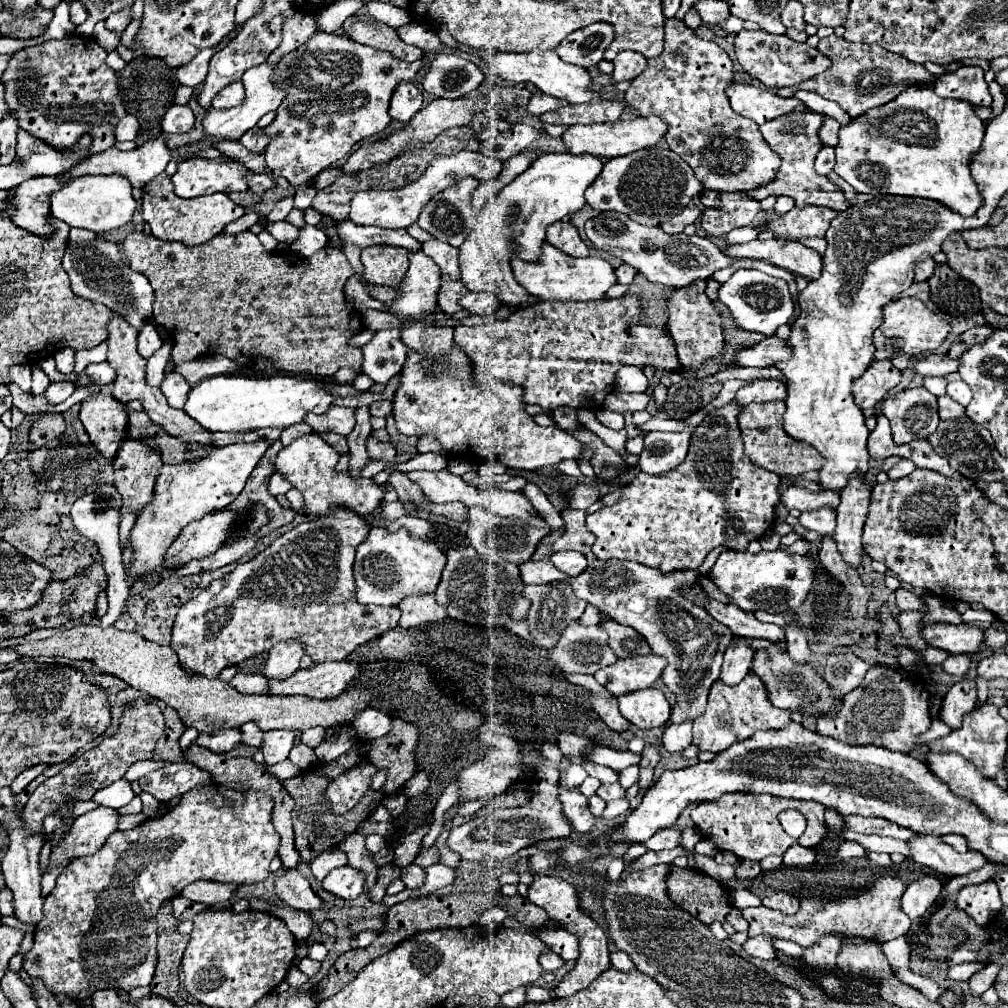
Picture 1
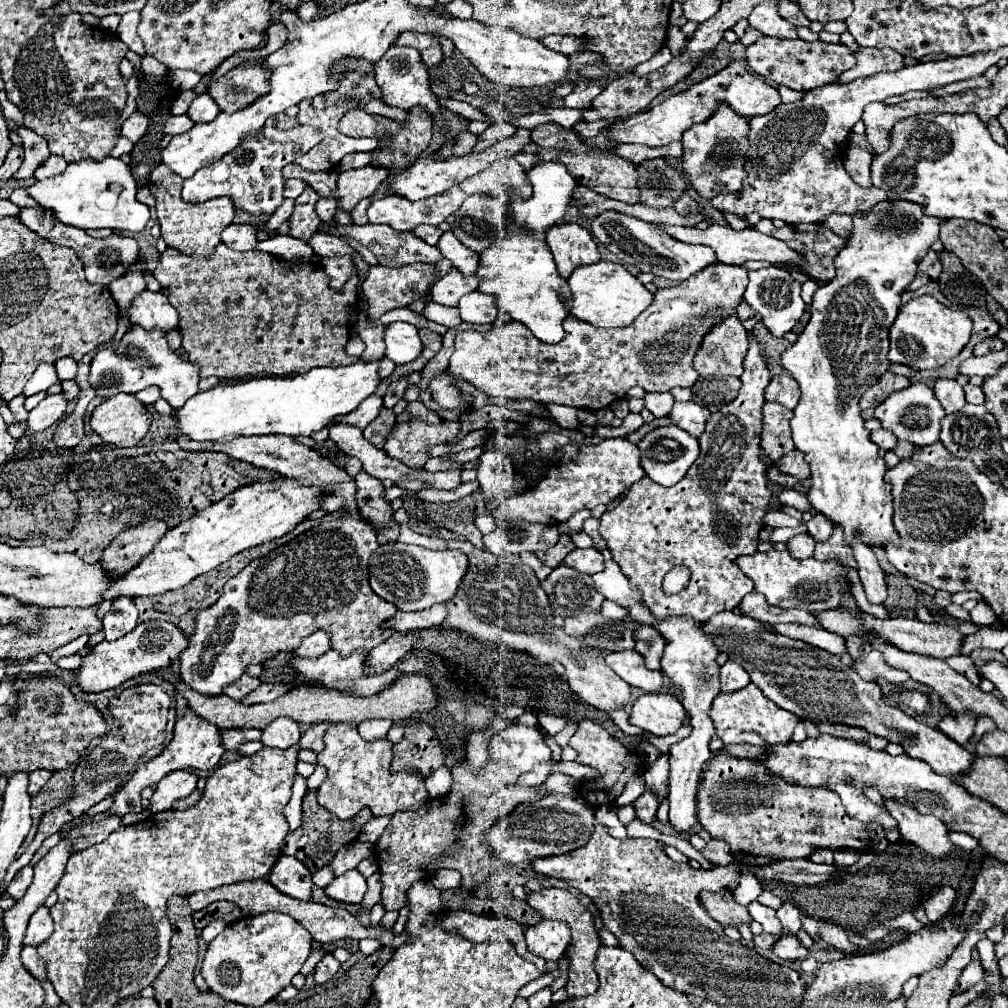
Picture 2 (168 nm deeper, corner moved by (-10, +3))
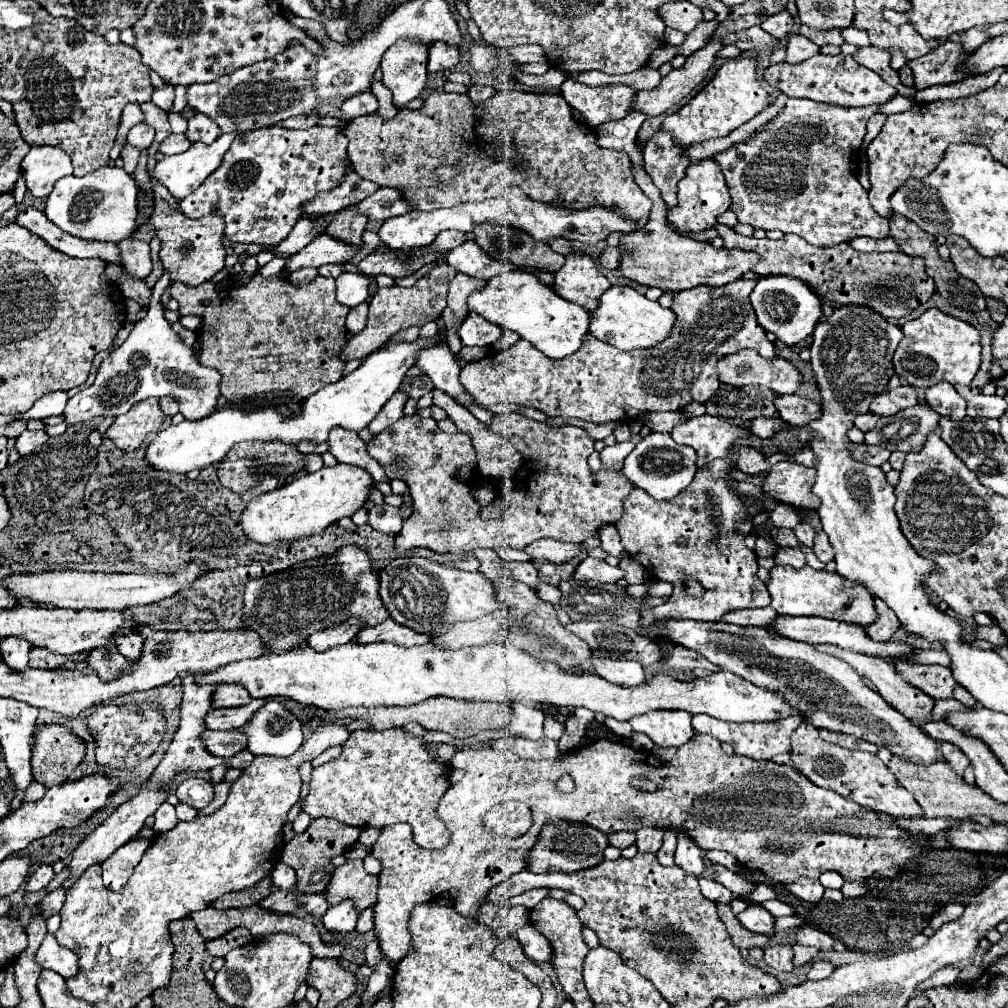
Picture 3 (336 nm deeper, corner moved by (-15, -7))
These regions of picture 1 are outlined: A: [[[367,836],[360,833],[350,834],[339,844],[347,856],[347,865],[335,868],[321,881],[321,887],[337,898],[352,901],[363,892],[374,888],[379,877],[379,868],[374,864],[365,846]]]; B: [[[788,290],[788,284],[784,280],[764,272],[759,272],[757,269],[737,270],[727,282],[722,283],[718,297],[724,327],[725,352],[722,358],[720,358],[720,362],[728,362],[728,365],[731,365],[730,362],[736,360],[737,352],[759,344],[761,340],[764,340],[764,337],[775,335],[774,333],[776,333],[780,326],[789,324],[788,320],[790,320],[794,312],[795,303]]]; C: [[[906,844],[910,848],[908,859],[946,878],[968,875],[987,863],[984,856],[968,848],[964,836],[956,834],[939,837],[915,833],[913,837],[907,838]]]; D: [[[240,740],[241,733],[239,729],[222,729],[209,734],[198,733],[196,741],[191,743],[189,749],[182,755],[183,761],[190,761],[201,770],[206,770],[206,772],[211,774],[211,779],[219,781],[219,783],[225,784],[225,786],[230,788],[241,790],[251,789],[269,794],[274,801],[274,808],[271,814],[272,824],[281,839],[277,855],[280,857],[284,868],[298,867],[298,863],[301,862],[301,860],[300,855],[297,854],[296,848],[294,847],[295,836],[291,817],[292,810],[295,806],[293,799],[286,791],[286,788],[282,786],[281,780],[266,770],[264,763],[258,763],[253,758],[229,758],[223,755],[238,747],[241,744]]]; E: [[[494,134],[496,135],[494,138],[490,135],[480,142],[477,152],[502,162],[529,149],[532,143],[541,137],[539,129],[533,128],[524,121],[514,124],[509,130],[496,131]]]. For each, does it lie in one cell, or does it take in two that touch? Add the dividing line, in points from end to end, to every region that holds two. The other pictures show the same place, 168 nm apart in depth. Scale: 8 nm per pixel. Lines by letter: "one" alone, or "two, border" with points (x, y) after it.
A: two, border (347, 865), (349, 864), (364, 875), (363, 891)
B: two, border (721, 306), (724, 304), (729, 309), (730, 317), (741, 328), (759, 332), (765, 336)
C: two, border (941, 837), (945, 843), (957, 851), (964, 852), (968, 848)
D: two, border (193, 742), (208, 749), (222, 754)
E: one

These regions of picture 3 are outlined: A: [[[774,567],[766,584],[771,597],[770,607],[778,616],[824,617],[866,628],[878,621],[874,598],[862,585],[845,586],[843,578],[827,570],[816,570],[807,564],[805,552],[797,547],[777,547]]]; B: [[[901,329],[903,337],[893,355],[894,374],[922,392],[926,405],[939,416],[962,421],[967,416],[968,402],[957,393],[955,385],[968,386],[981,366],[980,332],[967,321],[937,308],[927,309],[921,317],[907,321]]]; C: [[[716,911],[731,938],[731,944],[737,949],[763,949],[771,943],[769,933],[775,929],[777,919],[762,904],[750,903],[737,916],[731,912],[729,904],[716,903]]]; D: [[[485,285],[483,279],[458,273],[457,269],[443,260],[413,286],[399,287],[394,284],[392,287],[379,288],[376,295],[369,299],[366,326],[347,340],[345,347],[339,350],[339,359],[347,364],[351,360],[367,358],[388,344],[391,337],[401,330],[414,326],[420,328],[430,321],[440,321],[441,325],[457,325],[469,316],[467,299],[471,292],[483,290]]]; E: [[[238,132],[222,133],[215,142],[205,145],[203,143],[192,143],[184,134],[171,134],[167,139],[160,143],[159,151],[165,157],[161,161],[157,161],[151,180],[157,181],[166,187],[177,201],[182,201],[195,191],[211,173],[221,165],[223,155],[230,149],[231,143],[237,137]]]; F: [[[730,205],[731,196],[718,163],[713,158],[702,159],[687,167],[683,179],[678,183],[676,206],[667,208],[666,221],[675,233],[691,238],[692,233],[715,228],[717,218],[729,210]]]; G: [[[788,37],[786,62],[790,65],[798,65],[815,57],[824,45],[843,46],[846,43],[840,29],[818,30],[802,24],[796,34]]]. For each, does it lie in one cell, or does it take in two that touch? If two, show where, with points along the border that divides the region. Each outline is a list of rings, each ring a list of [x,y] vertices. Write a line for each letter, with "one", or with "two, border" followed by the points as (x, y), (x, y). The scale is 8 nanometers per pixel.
A: two, border (775, 564), (790, 564), (796, 568), (807, 564)
B: two, border (954, 386), (942, 380), (928, 386), (922, 392)
C: two, border (737, 916), (736, 919), (748, 930), (768, 934)
D: two, border (458, 273), (448, 283), (445, 305), (440, 315), (440, 320)
E: two, border (192, 144), (183, 152), (165, 156)
F: one
G: two, border (796, 34), (802, 34), (819, 48)

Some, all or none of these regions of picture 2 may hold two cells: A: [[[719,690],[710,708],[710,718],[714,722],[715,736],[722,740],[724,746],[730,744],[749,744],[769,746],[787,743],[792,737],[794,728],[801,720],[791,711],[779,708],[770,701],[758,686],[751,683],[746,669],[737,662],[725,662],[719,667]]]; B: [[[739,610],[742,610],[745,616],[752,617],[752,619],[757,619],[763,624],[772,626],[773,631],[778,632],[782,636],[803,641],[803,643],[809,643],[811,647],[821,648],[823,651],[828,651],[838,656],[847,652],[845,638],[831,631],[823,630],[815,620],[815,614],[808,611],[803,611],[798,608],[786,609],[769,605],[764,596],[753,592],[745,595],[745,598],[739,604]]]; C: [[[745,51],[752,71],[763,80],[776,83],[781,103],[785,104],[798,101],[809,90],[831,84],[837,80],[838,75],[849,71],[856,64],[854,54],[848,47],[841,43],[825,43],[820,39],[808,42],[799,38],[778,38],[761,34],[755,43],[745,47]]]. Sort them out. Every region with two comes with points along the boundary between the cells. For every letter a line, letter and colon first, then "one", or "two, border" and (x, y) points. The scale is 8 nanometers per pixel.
A: two, border (750, 682), (741, 689), (725, 693), (720, 692)
B: two, border (771, 625), (795, 622), (797, 624), (818, 626)
C: two, border (778, 86), (785, 85), (797, 90), (803, 89), (806, 92)

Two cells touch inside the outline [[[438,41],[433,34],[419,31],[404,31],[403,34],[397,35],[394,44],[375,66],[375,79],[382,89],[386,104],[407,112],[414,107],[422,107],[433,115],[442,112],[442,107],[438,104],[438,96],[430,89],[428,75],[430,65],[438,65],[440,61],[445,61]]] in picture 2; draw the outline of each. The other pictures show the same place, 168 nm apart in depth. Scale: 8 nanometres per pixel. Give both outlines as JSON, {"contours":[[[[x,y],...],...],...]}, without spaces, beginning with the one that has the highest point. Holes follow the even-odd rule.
{"contours":[[[[404,31],[403,34],[397,35],[393,45],[416,49],[419,51],[423,63],[430,69],[430,65],[438,65],[440,61],[445,61],[438,41],[433,34]]],[[[391,45],[386,54],[377,61],[375,79],[382,89],[386,104],[410,112],[414,107],[422,107],[431,114],[441,113],[438,96],[430,89],[428,68],[423,63],[419,51],[412,47]]]]}

